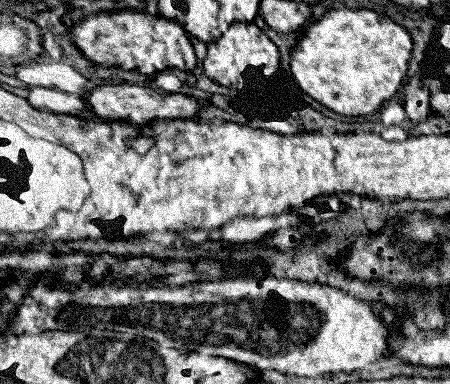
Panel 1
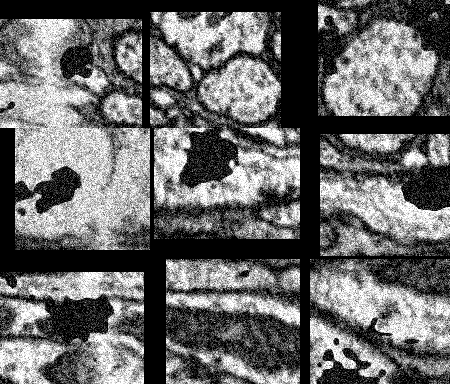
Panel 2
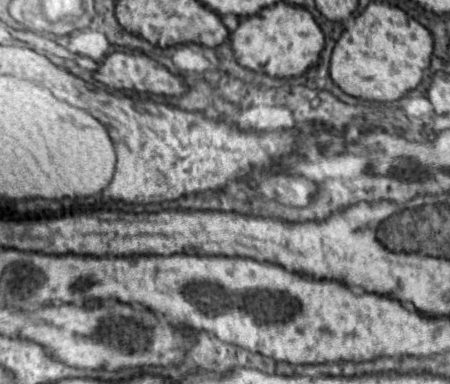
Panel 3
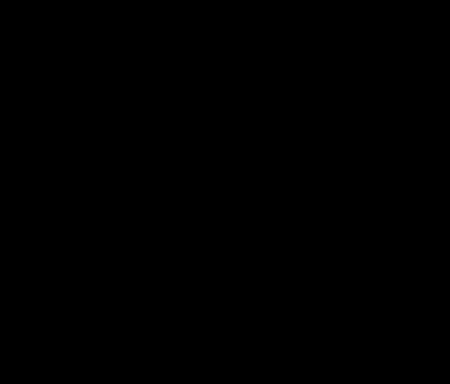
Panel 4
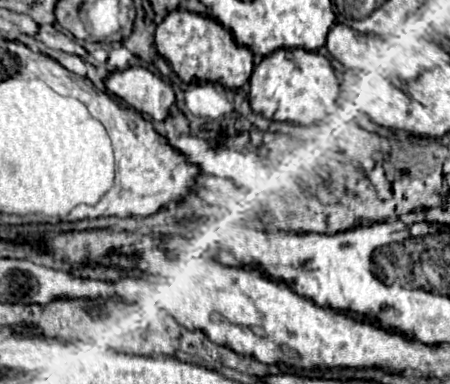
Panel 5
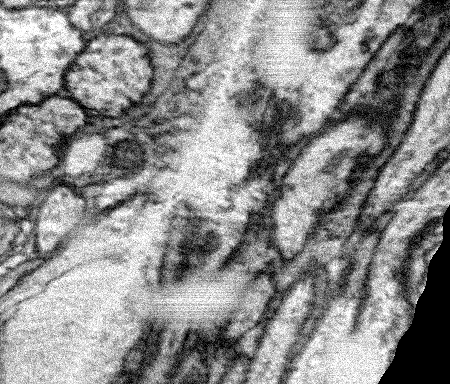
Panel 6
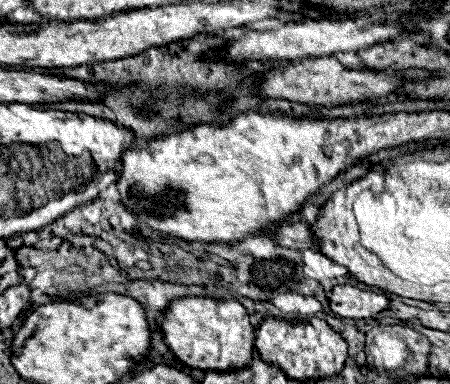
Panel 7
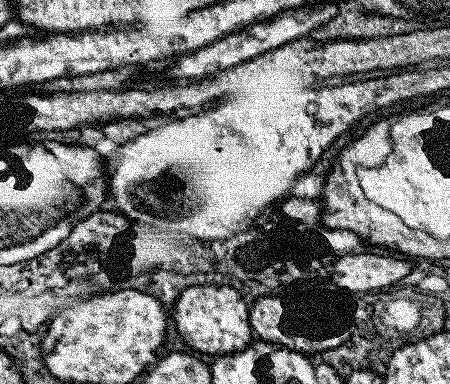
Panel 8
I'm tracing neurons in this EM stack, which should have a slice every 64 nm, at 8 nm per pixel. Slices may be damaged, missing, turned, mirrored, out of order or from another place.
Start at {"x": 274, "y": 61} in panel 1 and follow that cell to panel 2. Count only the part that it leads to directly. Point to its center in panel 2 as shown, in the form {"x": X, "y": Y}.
{"x": 246, "y": 90}

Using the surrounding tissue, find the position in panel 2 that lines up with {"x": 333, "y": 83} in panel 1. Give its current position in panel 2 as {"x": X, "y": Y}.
{"x": 359, "y": 97}

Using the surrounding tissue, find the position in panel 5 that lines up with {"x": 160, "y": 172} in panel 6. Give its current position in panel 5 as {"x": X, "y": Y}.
{"x": 207, "y": 172}

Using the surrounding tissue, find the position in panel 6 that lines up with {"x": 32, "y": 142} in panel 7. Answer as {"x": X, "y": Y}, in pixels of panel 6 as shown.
{"x": 365, "y": 0}

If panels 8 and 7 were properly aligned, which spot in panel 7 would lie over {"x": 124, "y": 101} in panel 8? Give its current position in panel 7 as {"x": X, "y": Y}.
{"x": 139, "y": 89}

